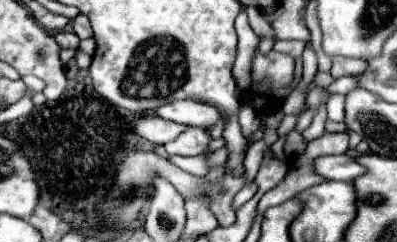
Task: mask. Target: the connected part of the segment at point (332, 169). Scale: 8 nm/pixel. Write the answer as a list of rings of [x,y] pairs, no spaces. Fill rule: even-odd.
[[[351,155],[319,157],[313,163],[313,171],[325,179],[337,179],[337,181],[351,181],[365,173],[365,169],[359,163],[355,163]]]

